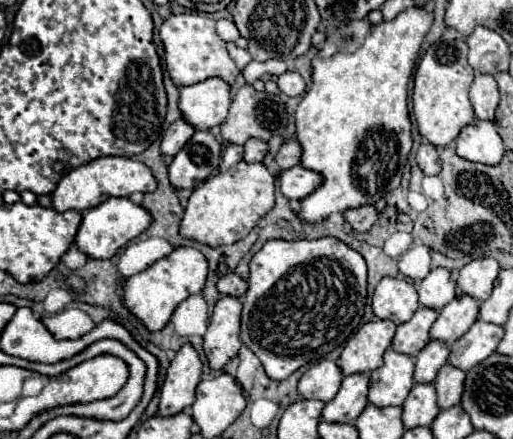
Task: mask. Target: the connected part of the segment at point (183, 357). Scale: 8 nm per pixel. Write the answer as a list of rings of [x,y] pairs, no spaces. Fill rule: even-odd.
[[[184,344],[170,362],[166,380],[160,390],[160,414],[174,416],[194,404],[194,392],[200,384],[202,360],[192,344]]]

